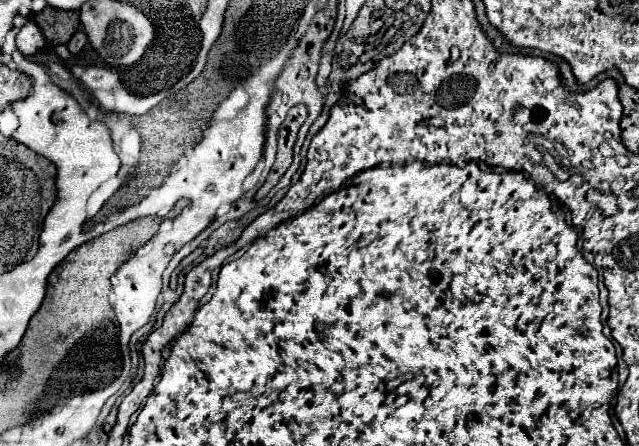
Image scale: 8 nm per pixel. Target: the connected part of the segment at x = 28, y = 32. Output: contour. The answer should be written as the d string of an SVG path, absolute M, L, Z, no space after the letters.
M25 23L17 35L17 49L23 55L35 55L45 45L45 37L41 29L29 29L29 23Z

